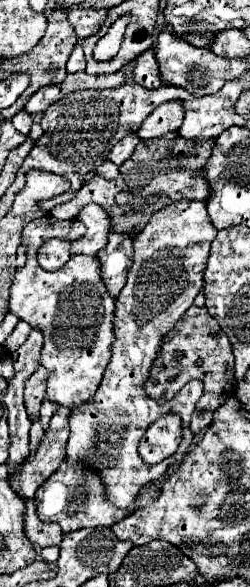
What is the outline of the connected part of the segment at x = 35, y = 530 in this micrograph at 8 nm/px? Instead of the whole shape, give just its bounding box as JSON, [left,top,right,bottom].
[25,503,63,549]

